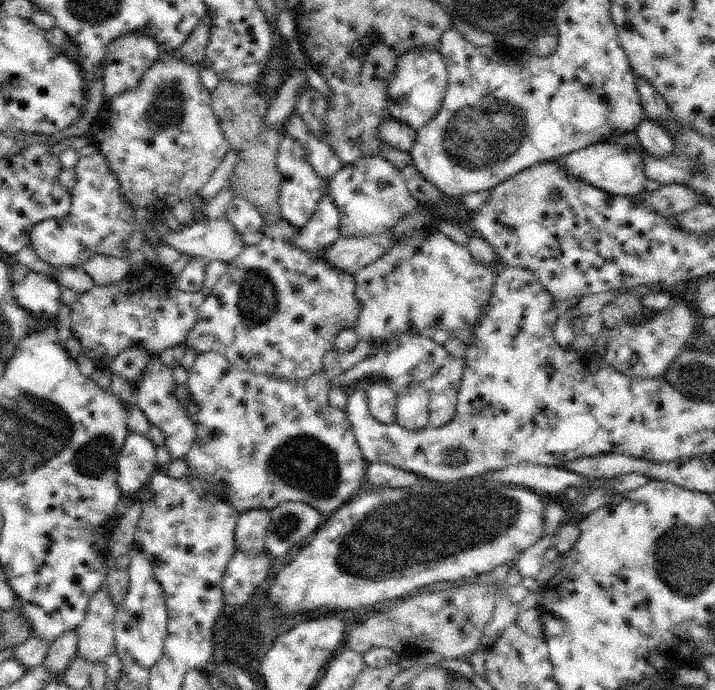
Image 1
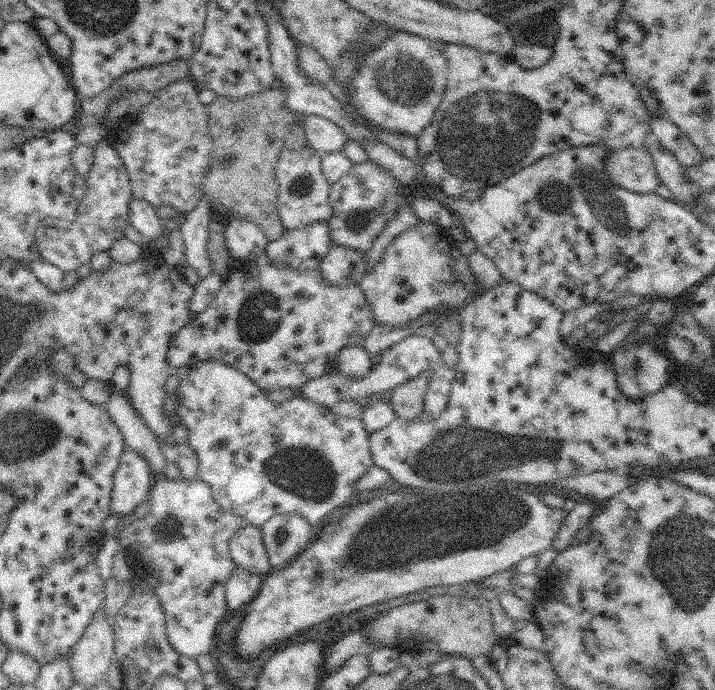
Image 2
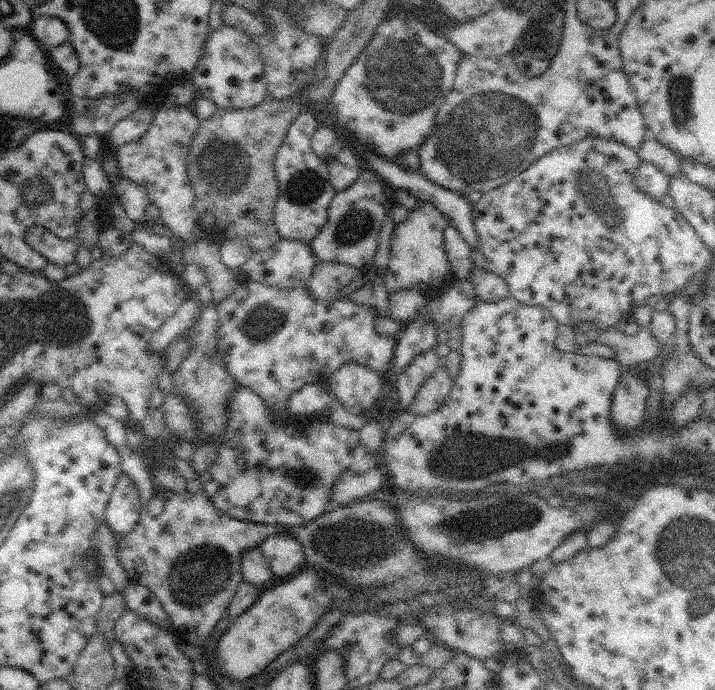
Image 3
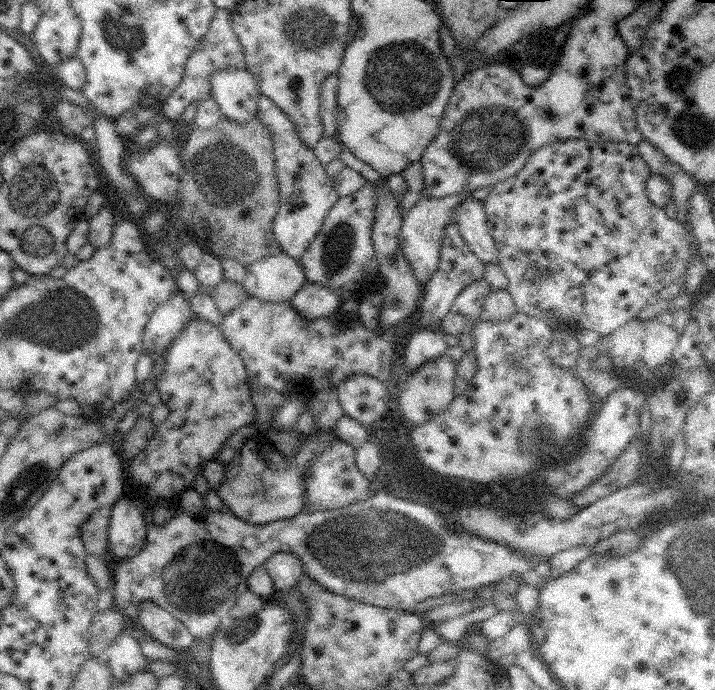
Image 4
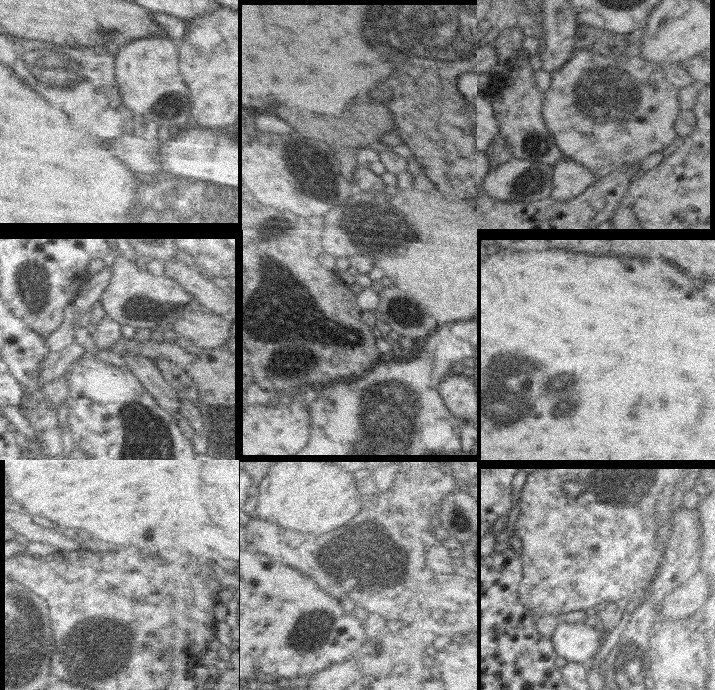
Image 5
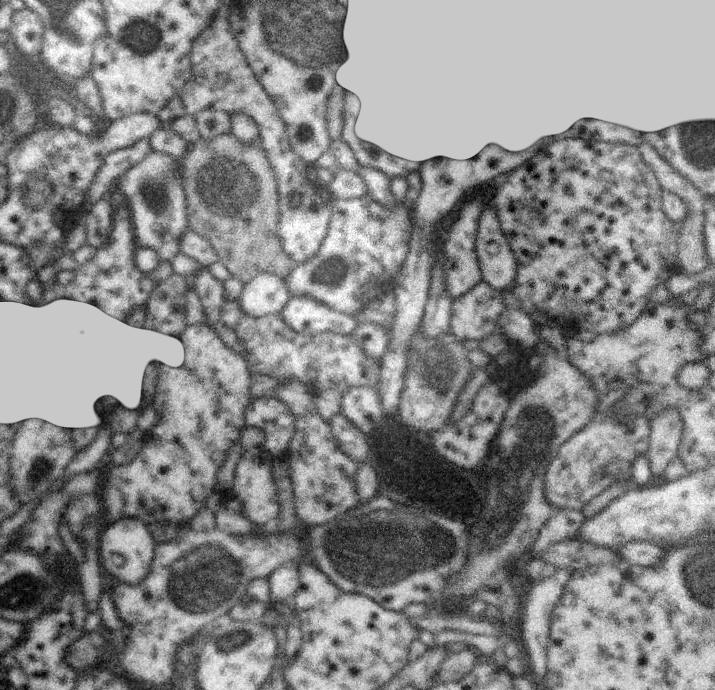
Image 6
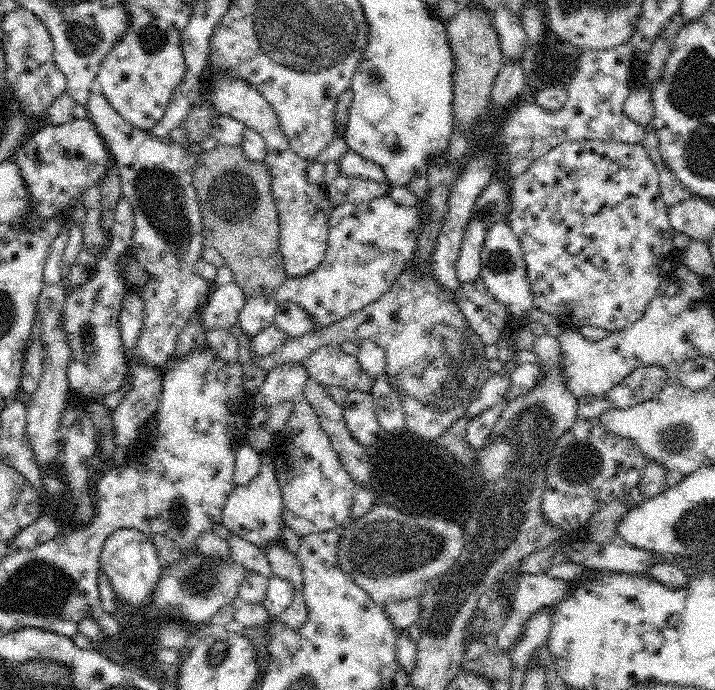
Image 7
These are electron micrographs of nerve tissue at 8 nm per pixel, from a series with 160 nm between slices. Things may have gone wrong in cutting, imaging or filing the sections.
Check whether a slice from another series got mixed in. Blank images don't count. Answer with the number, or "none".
5

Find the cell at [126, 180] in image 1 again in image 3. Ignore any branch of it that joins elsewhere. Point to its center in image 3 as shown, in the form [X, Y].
[158, 162]

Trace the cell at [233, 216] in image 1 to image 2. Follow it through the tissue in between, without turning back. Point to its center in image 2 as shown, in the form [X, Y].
[245, 240]

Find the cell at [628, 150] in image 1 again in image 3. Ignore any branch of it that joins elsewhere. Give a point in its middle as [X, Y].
[648, 178]

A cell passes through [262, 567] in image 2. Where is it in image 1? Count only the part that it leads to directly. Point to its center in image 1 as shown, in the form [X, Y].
[250, 533]

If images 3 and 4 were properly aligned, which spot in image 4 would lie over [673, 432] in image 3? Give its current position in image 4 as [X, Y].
[673, 432]

